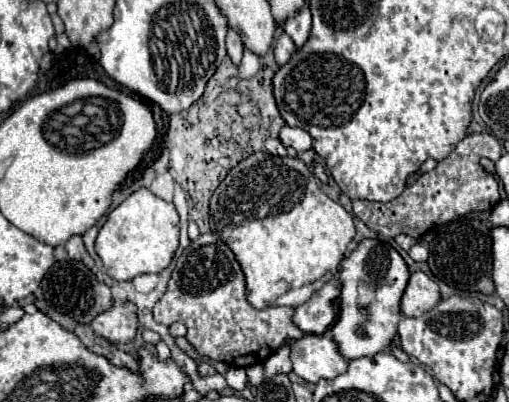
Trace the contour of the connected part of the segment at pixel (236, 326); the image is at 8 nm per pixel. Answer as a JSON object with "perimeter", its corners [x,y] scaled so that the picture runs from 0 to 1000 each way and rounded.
{"perimeter":[[[424,580],[393,585],[361,619],[361,629],[346,649],[346,664],[338,674],[322,739],[303,759],[303,794],[310,803],[338,808],[346,799],[358,799],[369,813],[365,843],[393,883],[413,888],[420,898],[436,898],[444,908],[464,908],[464,913],[515,908],[542,868],[566,858],[570,848],[585,848],[585,838],[597,838],[597,828],[578,808],[574,784],[578,784],[578,764],[499,769],[487,754],[483,689],[475,679],[475,664],[468,659],[468,644],[460,639],[456,619]]]}

